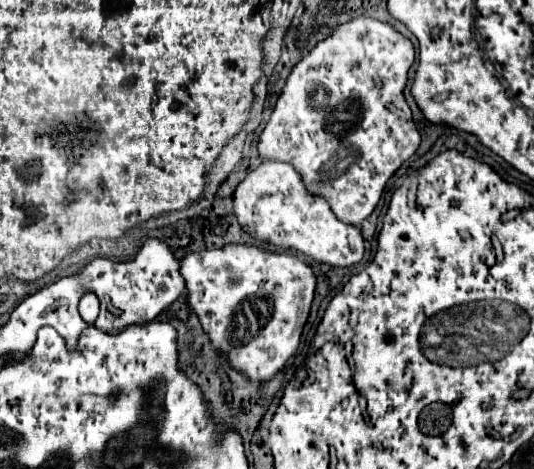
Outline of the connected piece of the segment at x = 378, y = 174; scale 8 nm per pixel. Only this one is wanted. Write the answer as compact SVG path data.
M359 17L339 25L333 35L321 41L297 63L297 67L291 69L275 111L261 133L259 153L269 161L291 163L301 173L305 185L329 201L337 219L359 225L377 207L387 181L421 143L411 109L403 97L403 87L413 59L415 51L411 41L387 23Z

